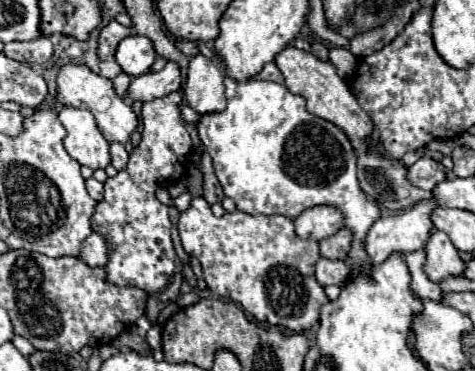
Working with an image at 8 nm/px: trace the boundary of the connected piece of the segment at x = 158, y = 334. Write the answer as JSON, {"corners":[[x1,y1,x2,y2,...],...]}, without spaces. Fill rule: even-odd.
{"corners":[[152,325,152,329,146,333,146,341,150,349,160,349,162,347,162,329,160,325]]}

